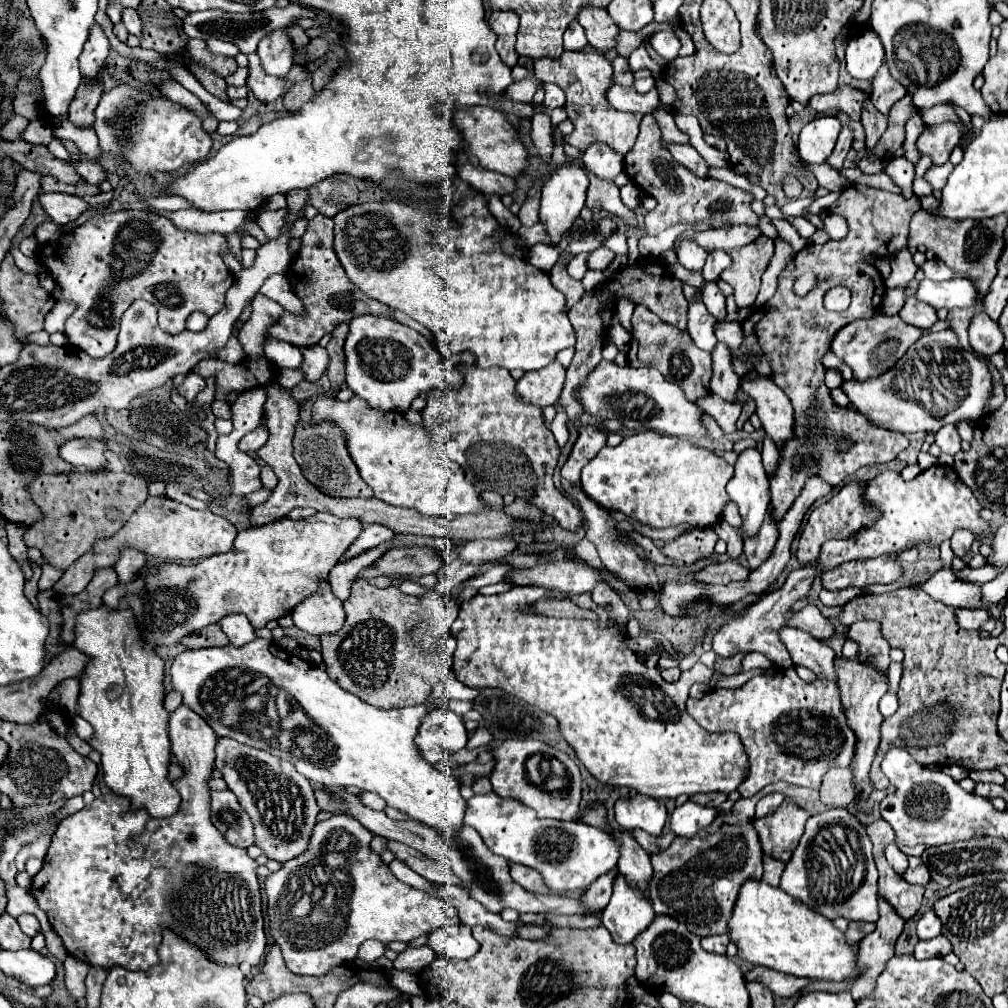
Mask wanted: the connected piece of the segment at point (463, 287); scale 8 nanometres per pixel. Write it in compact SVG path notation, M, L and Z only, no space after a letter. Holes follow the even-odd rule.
M484 196L466 197L444 214L414 210L404 202L370 202L334 216L334 224L334 250L352 284L370 298L398 308L426 326L434 334L440 354L446 358L468 350L474 352L480 368L502 366L530 372L542 370L556 358L558 350L576 342L574 326L564 312L566 296L550 284L544 270L528 266L524 258L502 252L498 222L490 214ZM446 215L452 217L457 228L452 227Z

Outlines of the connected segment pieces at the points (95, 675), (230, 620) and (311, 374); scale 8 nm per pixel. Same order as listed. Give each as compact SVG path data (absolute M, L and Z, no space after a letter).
M100 606L96 610L80 612L76 616L74 632L76 636L72 646L90 658L78 678L78 714L94 728L94 736L88 740L88 744L102 756L102 772L106 786L114 794L130 798L130 808L144 808L152 818L174 816L174 812L178 812L180 808L180 794L168 780L172 748L168 738L170 712L164 708L164 660L150 644L144 642L134 612L130 608L112 610L108 606Z
M228 614L228 616L220 618L218 624L220 624L222 632L230 638L232 644L242 646L242 644L248 644L250 640L256 638L254 626L252 626L252 624L248 622L248 618L242 616L242 614Z
M314 344L314 346L308 346L308 348L300 348L304 360L302 360L302 372L304 372L304 378L308 382L316 382L328 368L328 352L326 348L322 348L320 344Z

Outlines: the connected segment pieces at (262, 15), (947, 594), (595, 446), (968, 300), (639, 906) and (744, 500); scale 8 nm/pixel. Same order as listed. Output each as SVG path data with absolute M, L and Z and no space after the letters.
M290 4L286 8L268 8L268 10L262 10L262 12L238 12L238 14L232 14L232 12L224 12L224 10L204 10L204 12L192 12L186 20L184 20L184 32L188 38L210 38L210 36L216 36L220 40L226 40L226 42L232 42L240 48L240 52L244 54L250 54L250 52L256 52L256 44L270 32L278 30L278 28L284 28L286 24L294 22L296 18L314 18L316 12L310 10L310 8L304 8L300 4Z
M938 570L926 584L922 584L922 590L930 594L934 600L944 602L952 608L984 608L988 610L996 622L996 628L990 633L990 637L996 637L1004 629L1002 623L1002 610L998 604L990 604L982 600L982 588L974 582L958 580L954 574Z
M580 424L578 426L578 440L574 442L566 464L560 468L562 478L570 480L572 484L578 484L582 468L606 446L606 438L608 438L608 432L604 428Z
M922 280L916 296L930 304L932 308L970 308L978 302L980 292L968 280L948 280L942 284L934 284L932 280Z
M624 876L614 882L614 892L604 908L602 924L608 928L616 944L632 944L634 938L644 932L654 920L652 904L642 894L628 886Z
M748 448L738 456L734 476L726 490L728 496L738 504L742 516L742 538L754 538L764 524L764 516L770 506L768 478L758 450Z

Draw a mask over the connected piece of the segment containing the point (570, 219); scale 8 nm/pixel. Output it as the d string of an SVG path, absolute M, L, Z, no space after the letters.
M570 160L566 166L558 166L558 170L548 178L548 182L542 188L542 200L540 200L540 224L544 224L546 234L548 234L548 244L556 248L566 232L572 230L574 220L578 218L580 210L584 208L586 202L586 190L588 190L588 178L584 170Z

